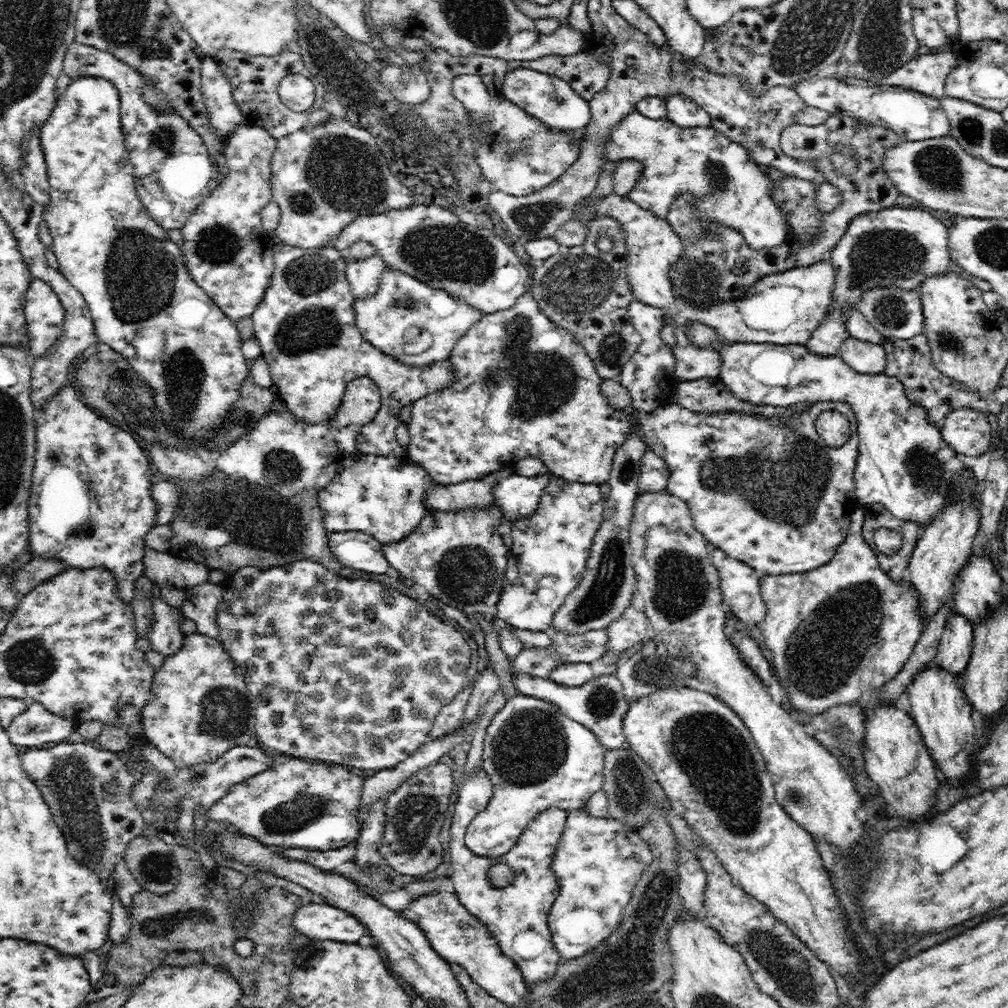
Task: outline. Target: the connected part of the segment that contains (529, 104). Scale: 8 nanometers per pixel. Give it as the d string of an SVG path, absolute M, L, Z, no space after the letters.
M516 68L508 71L504 77L503 96L516 107L534 116L546 127L558 131L576 132L578 135L587 126L591 116L590 103L584 100L566 81L556 75Z

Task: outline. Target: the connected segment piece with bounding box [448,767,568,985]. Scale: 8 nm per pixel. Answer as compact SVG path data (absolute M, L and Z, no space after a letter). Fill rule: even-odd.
M484 767L476 774L468 774L458 791L456 809L451 823L451 841L449 846L451 865L449 878L455 888L456 896L494 935L501 951L511 958L528 985L530 982L547 981L556 974L560 954L548 928L548 912L556 900L560 889L551 862L562 836L568 813L558 808L550 808L537 814L527 824L516 844L502 856L486 857L474 854L465 843L465 832L470 822L482 813L492 798L493 784L487 777ZM498 863L506 863L514 871L514 880L504 888L490 881L488 868Z

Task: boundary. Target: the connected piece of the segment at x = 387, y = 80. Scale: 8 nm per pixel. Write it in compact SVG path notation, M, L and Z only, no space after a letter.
M382 62L380 83L394 99L404 104L422 103L431 94L426 75L416 65L390 66Z

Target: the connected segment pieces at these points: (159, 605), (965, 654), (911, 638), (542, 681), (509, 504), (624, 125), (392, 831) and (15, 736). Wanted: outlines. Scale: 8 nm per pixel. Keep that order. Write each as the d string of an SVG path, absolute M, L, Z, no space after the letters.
M153 598L154 623L146 635L153 650L162 656L172 656L182 646L185 634L180 629L184 620L181 607L171 607L162 598Z
M952 610L933 662L942 670L961 678L970 660L973 644L973 624L962 614Z
M861 506L851 514L848 534L846 534L843 544L838 548L832 560L828 560L826 564L822 564L822 566L808 572L785 575L766 574L760 577L761 597L767 606L762 634L764 635L767 648L772 653L774 674L778 677L778 682L788 695L788 701L792 704L793 709L800 709L806 715L820 714L824 710L833 711L836 705L863 702L869 694L882 688L886 682L892 680L902 670L906 660L910 658L918 639L920 636L923 636L924 628L927 625L926 619L922 619L922 615L920 615L920 599L918 599L918 591L914 590L914 585L910 585L906 579L896 583L880 569L875 552L872 548L869 548L869 545L864 540L862 534L863 522L864 508Z
M512 671L512 682L516 691L524 696L536 696L540 700L549 701L557 706L562 714L585 725L601 742L605 750L614 750L626 746L626 735L622 732L622 720L630 708L622 692L622 683L616 675L601 675L585 682L582 686L566 686L548 678L540 678L531 674L517 674Z
M514 472L492 486L495 503L502 509L505 518L516 521L532 516L551 475L548 472L539 476L520 476Z
M635 109L630 112L630 114L626 114L624 116L622 122L618 124L617 127L612 130L612 134L608 136L608 140L606 140L606 144L604 144L604 153L606 153L606 157L611 161L620 161L626 158L633 158L637 160L642 165L642 176L638 179L637 186L634 187L629 196L636 204L639 204L642 208L653 212L656 216L660 216L666 219L666 214L668 214L668 210L670 210L670 204L672 204L672 200L674 200L674 196L678 196L678 194L691 194L697 203L695 204L695 216L697 218L701 218L701 220L707 220L707 222L712 222L715 220L718 224L723 224L724 226L729 226L734 230L737 230L739 234L741 234L746 242L749 244L750 248L754 250L762 250L762 248L770 249L777 246L780 246L782 242L784 242L787 238L789 238L789 224L785 219L784 212L781 211L781 208L774 202L773 199L773 184L770 183L770 180L766 176L762 170L760 170L760 164L758 164L753 156L750 156L750 153L744 146L730 140L726 135L722 134L720 131L714 129L714 127L681 127L677 124L674 124L667 116L658 120L652 120L652 118L648 118L643 114L640 114L640 111Z
M437 762L408 778L386 798L385 832L378 851L396 872L410 878L419 877L442 864L438 834L444 824L453 788L452 768Z
M29 702L26 710L10 722L6 728L12 745L37 748L46 743L63 743L77 730L78 723L72 719L47 712L42 703Z

